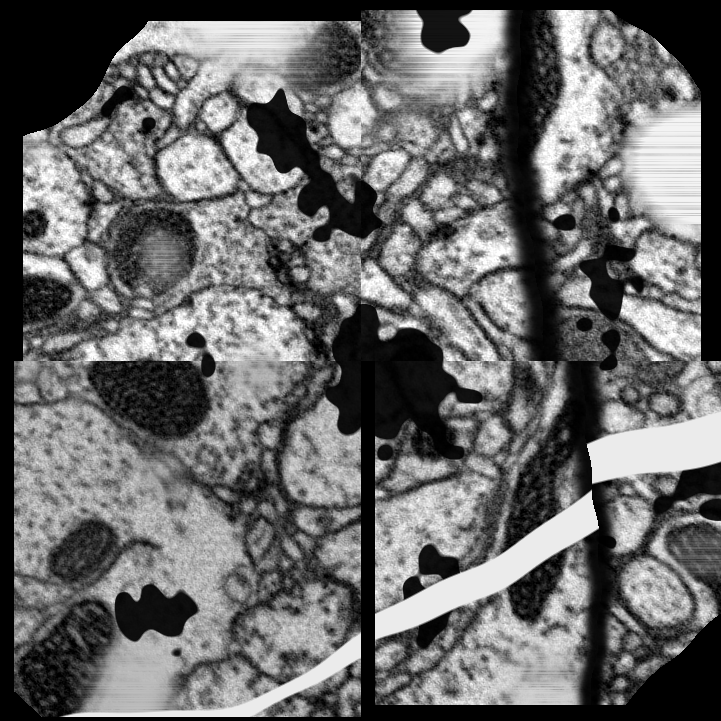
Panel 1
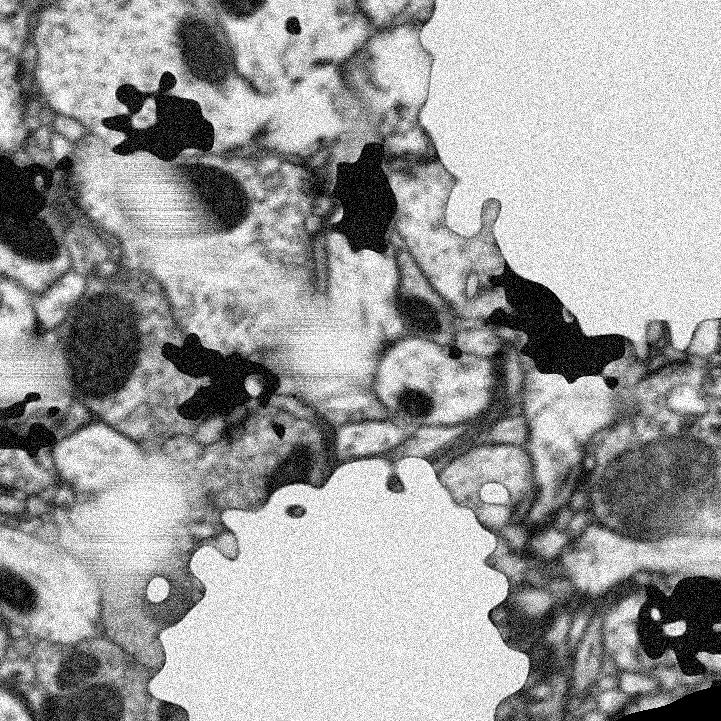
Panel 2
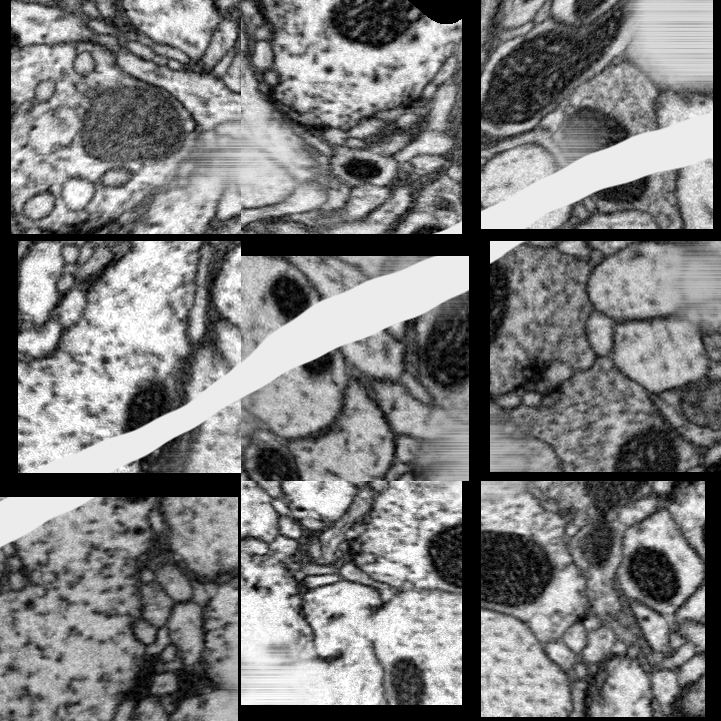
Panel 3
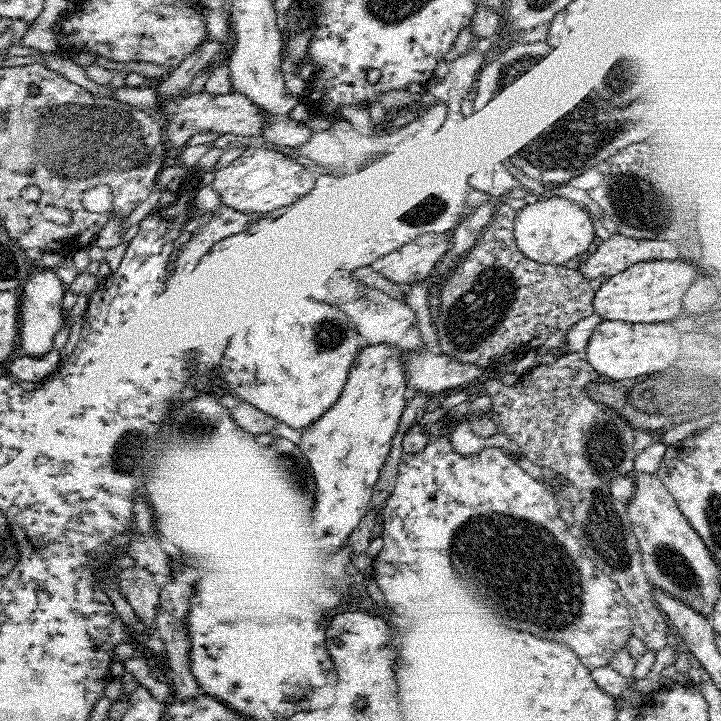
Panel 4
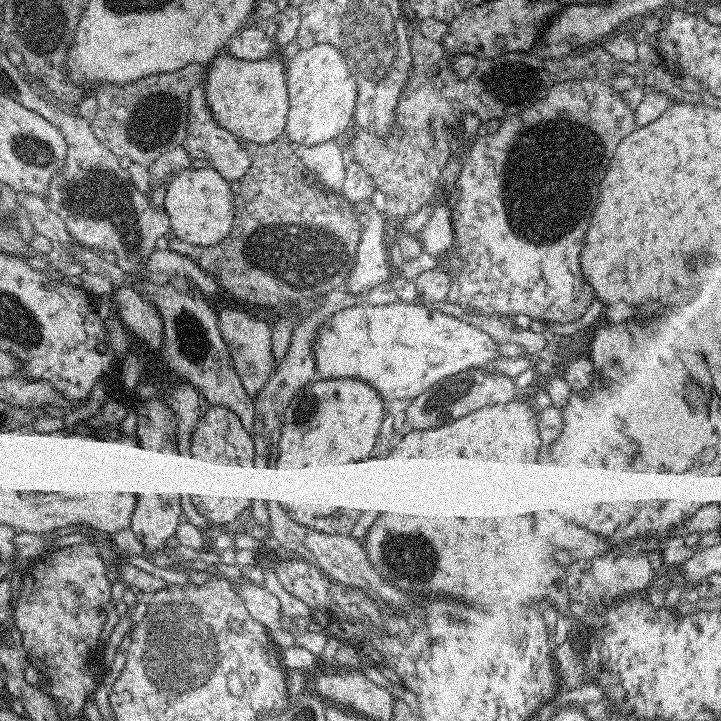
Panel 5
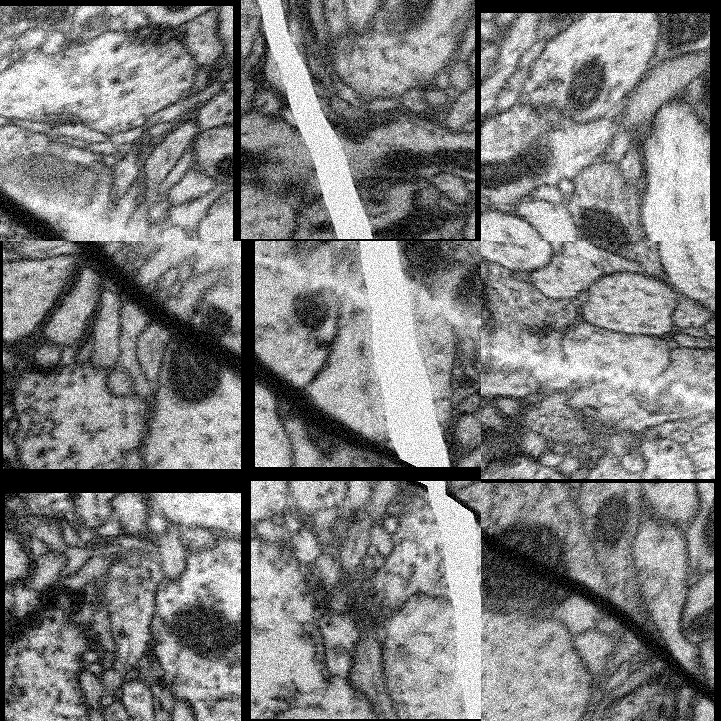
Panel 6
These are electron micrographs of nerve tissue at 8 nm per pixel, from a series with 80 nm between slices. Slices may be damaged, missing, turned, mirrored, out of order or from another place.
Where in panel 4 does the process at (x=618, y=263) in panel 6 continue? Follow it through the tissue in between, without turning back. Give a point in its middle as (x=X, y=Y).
(x=618, y=254)

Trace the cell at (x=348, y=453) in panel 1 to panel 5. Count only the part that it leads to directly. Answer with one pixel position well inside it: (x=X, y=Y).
(x=414, y=349)

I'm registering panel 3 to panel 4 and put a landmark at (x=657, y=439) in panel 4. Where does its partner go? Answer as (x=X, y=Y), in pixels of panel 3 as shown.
(x=700, y=460)

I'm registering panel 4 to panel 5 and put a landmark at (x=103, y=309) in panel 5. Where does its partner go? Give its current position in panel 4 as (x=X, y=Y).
(x=412, y=85)

